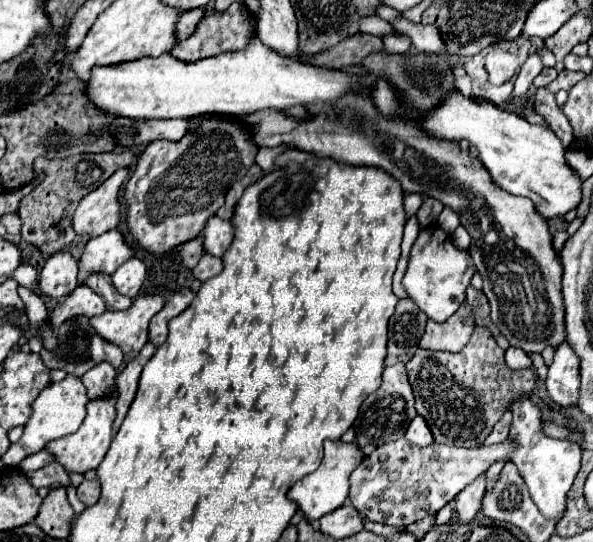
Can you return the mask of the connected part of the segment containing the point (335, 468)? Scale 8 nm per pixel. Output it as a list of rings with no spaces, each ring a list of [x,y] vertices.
[[[324,440],[324,458],[322,464],[316,472],[304,476],[302,480],[298,480],[292,488],[290,488],[290,498],[298,504],[300,510],[304,510],[308,520],[318,520],[320,516],[336,510],[338,506],[342,506],[348,498],[350,492],[350,474],[362,464],[364,454],[362,450],[350,442],[342,442],[342,440]]]

